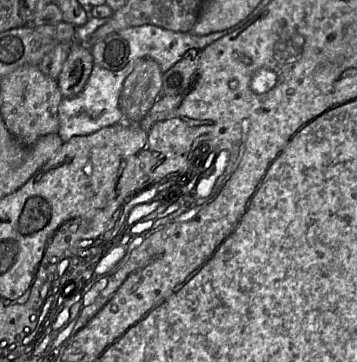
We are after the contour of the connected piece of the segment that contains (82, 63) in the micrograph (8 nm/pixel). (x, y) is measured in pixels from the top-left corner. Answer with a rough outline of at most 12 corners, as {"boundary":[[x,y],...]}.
{"boundary":[[74,42],[57,84],[63,98],[80,94],[94,66],[91,50]]}

